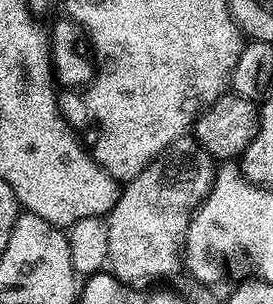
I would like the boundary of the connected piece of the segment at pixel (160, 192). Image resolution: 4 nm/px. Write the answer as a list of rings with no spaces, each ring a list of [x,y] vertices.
[[[192,137],[175,139],[161,155],[157,155],[152,163],[138,177],[127,180],[128,187],[116,196],[116,204],[112,206],[106,218],[110,233],[110,249],[107,266],[121,282],[133,285],[143,284],[143,279],[164,279],[182,267],[182,248],[188,238],[188,226],[196,208],[208,196],[212,188],[214,160],[200,148]]]

